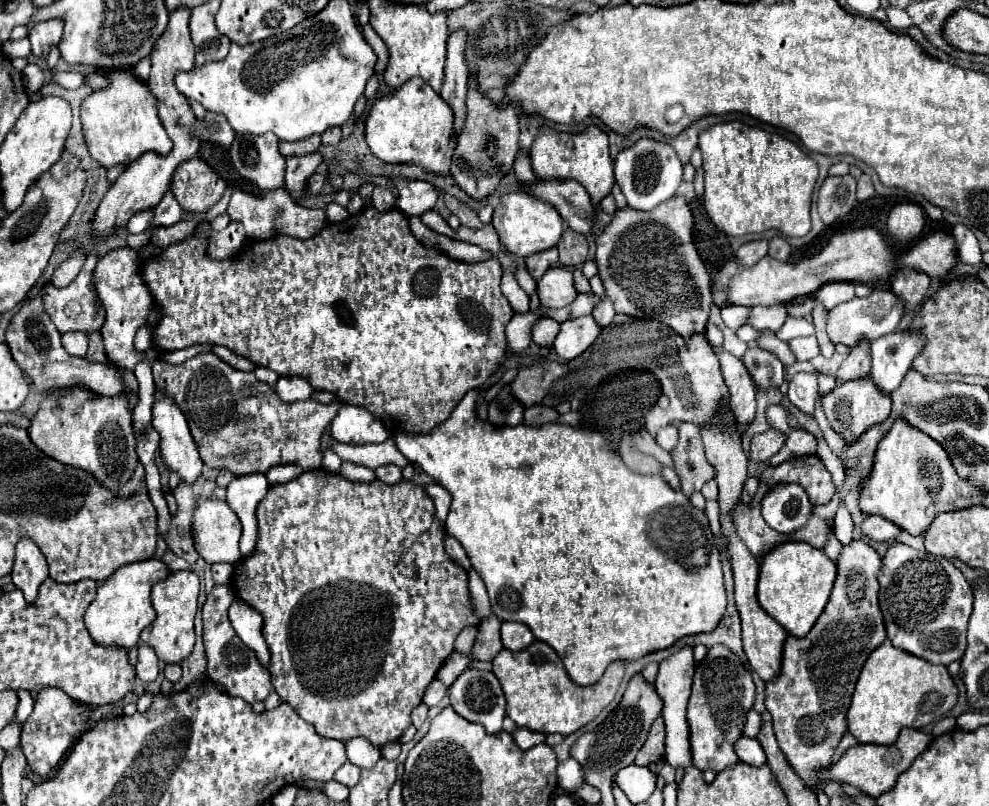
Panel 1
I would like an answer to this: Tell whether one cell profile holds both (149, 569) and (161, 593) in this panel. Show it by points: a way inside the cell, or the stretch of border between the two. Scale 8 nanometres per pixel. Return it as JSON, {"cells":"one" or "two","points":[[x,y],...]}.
{"cells":"two","points":[[139,643],[142,630],[150,626],[156,619],[156,611],[152,606],[151,599],[152,588],[154,584],[165,580],[168,574],[171,573]]}

